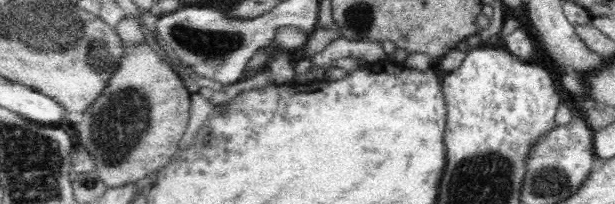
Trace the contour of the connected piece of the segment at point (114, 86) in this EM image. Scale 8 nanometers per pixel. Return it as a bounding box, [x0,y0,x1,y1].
[67,35,191,188]

